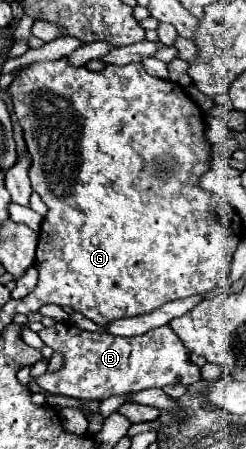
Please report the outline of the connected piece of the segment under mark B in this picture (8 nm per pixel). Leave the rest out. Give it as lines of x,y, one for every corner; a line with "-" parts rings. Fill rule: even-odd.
55,323
53,327
43,327
39,331
39,337
47,347
53,351
59,351
63,355
63,365
57,371
45,371
43,375
35,377
35,383
49,393
59,393
67,397
77,399
97,399
103,401
113,395
125,395
133,391
143,391
149,387
165,387
165,385
193,385
201,379
201,369
189,359
189,349
183,345
183,341
175,335
175,331
169,325
151,329
137,337
113,337
109,333
91,333
75,327
73,323

